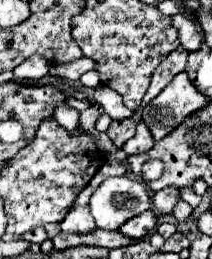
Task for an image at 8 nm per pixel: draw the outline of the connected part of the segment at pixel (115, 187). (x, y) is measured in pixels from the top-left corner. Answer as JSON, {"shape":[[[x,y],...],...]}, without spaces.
{"shape":[[[130,177],[106,179],[90,199],[90,209],[98,229],[118,231],[128,219],[152,207],[152,193]]]}

